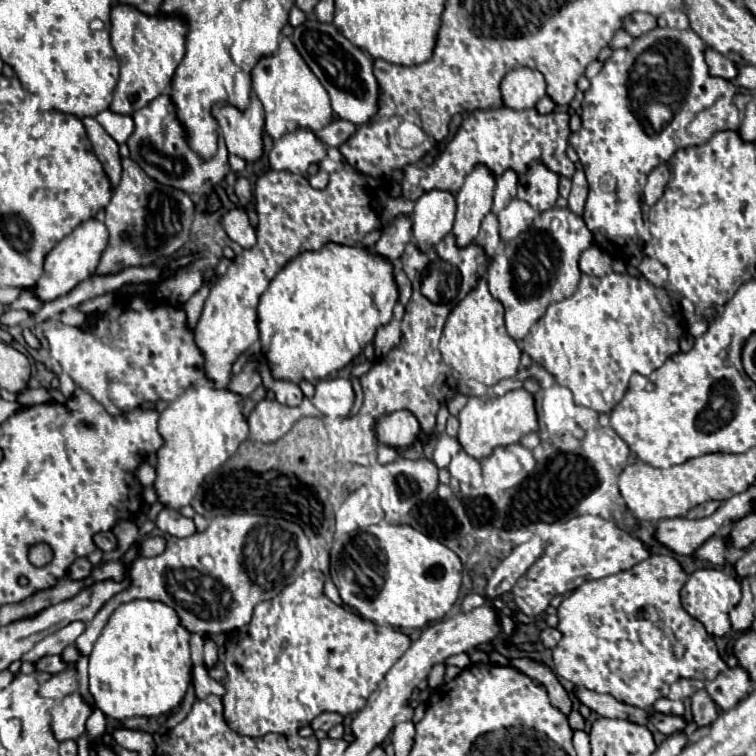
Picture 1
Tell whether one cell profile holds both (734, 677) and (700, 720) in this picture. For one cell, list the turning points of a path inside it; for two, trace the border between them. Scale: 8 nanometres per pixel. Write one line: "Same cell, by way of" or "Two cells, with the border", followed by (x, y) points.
Two cells, with the border (705, 686), (707, 692), (709, 693), (709, 696), (711, 696), (711, 698), (715, 701), (715, 704), (718, 706), (718, 709), (721, 712)

